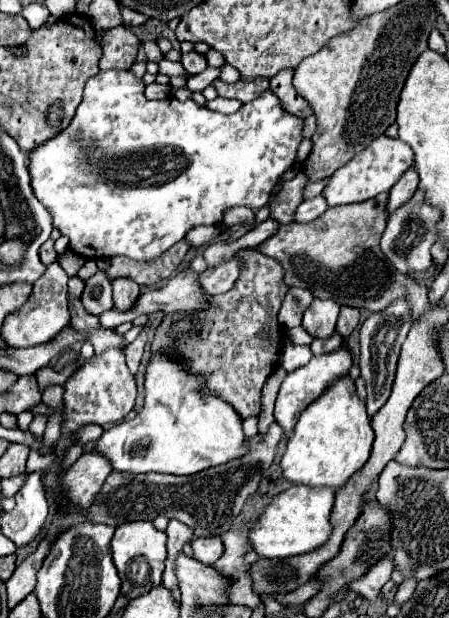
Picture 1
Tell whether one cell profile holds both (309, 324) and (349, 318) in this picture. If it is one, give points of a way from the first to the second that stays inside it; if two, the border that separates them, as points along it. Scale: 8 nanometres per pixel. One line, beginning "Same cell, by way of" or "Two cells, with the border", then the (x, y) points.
Two cells, with the border (336, 331), (337, 320), (340, 314), (340, 306)

